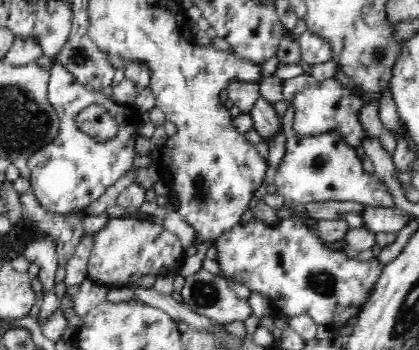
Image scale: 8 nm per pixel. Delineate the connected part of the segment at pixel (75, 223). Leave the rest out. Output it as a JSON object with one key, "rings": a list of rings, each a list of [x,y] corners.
{"rings":[[[31,191],[19,195],[24,213],[37,227],[37,232],[48,235],[56,244],[58,264],[65,267],[86,233],[82,214],[59,215],[45,211]]]}

